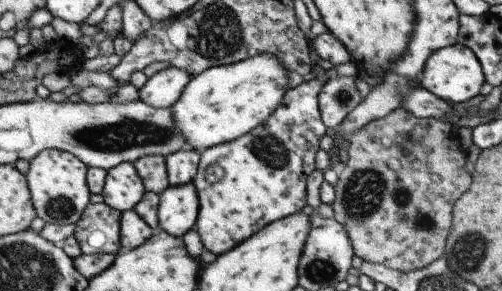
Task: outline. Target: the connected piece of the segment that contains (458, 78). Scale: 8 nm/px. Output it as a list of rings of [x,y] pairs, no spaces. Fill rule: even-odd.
[[[459,43],[431,52],[423,64],[418,81],[418,86],[423,90],[431,92],[433,96],[437,96],[449,104],[459,104],[459,102],[471,100],[478,95],[479,89],[484,83],[479,62],[473,52]]]

